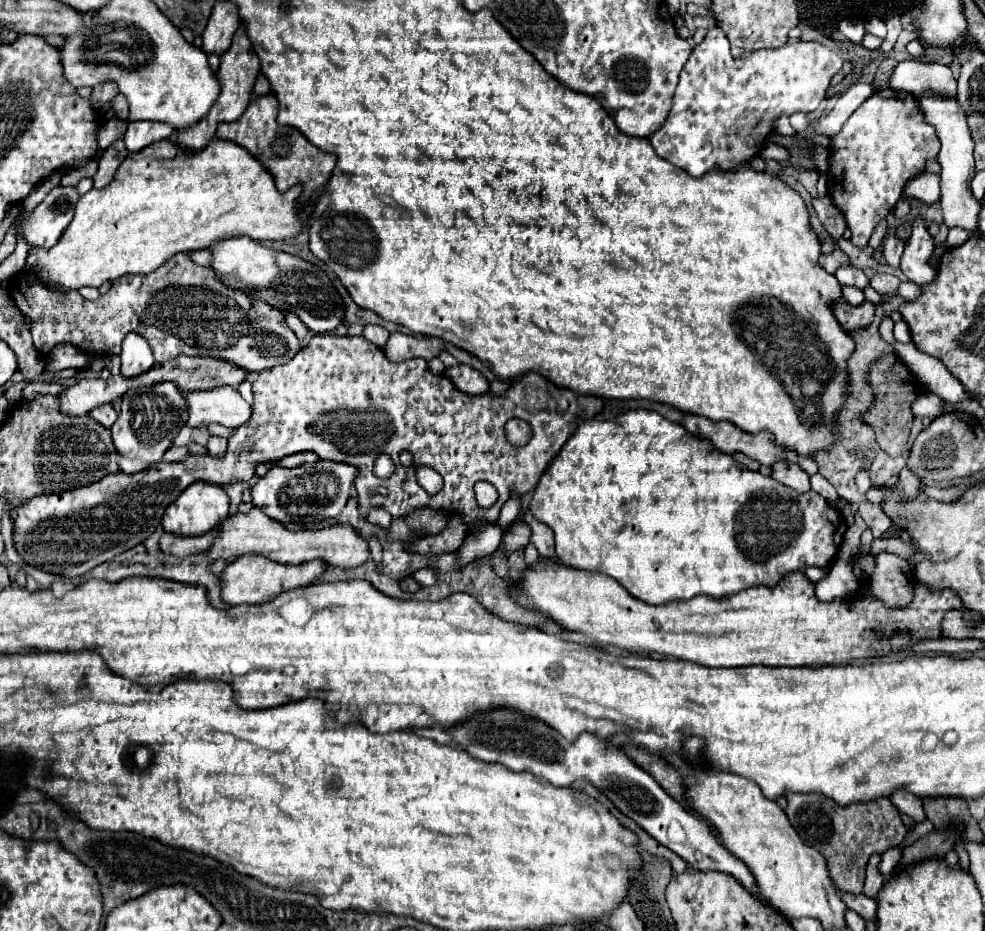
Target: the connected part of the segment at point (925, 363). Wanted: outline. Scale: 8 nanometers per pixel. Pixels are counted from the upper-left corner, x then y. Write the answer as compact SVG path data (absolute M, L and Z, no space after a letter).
M885 317L881 323L881 337L889 345L893 345L899 361L903 361L905 367L915 375L915 379L921 385L925 385L931 393L935 393L947 401L967 399L963 385L945 369L945 365L939 359L917 351L913 343L899 343L893 337L893 321L889 317Z

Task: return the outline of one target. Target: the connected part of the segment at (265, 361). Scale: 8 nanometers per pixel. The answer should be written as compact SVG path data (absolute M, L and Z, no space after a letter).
M185 253L173 255L149 275L121 277L97 301L87 301L77 291L51 291L43 281L23 271L9 281L9 293L31 321L33 345L43 357L59 343L71 343L85 353L119 355L125 335L137 333L149 341L155 365L189 355L215 357L247 373L261 373L291 361L301 349L301 341L287 327L279 309L223 287L211 269L195 265Z

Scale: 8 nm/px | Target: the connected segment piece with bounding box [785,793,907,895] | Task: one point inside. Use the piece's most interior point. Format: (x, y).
(847, 836)

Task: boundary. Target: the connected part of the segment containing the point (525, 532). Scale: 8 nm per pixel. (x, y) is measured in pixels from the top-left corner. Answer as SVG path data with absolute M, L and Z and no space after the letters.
M519 521L519 523L511 525L511 529L503 535L503 541L505 541L504 553L508 557L513 551L525 549L531 543L531 529L523 521Z

